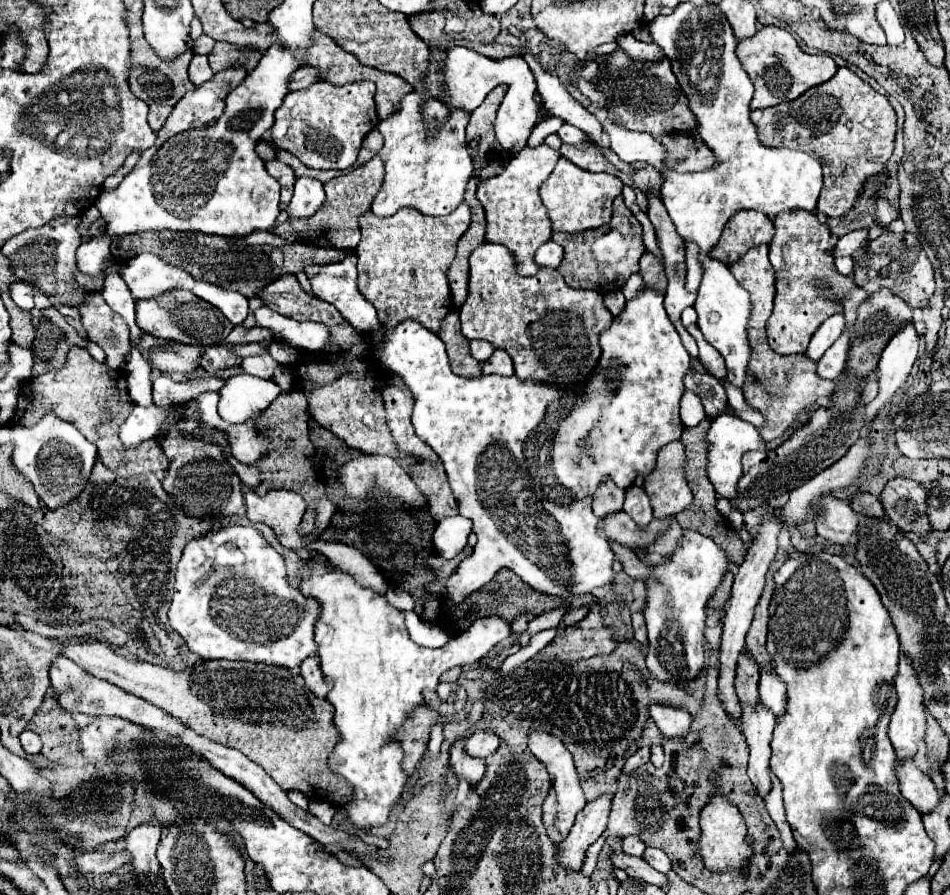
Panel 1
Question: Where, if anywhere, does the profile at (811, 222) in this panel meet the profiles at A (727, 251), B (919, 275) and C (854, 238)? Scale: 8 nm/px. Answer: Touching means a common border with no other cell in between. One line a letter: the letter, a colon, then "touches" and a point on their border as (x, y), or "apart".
A: touches (774, 232)
B: touches (854, 280)
C: touches (832, 248)

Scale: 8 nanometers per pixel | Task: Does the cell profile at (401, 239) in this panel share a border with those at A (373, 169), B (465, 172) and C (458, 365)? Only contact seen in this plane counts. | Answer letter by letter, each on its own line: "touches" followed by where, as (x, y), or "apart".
A: touches (360, 228)
B: touches (417, 210)
C: touches (443, 320)

